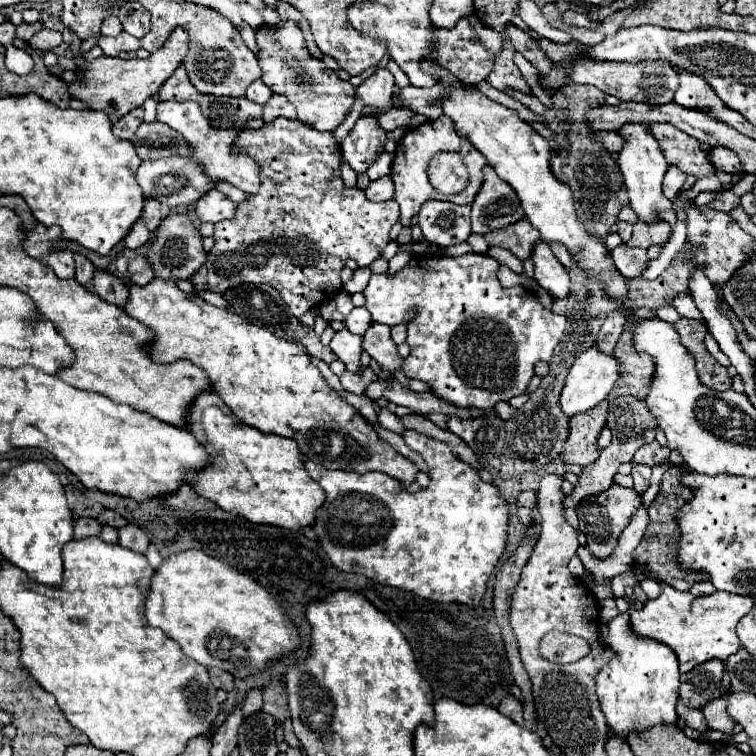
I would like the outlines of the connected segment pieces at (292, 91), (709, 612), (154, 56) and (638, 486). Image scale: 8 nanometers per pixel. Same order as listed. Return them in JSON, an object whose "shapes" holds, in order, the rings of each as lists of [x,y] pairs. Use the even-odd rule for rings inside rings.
{"shapes":[[[[283,19],[283,29],[279,33],[255,33],[257,39],[257,59],[261,67],[261,81],[279,95],[285,95],[297,109],[297,119],[303,123],[311,123],[319,131],[335,131],[349,111],[353,109],[353,85],[349,81],[339,79],[335,71],[323,69],[313,73],[309,69],[311,63],[323,63],[321,59],[311,57],[307,51],[301,29],[291,21]]],[[[663,583],[661,595],[657,599],[645,601],[641,609],[633,609],[624,598],[617,598],[616,606],[620,613],[629,610],[629,625],[635,635],[657,639],[659,643],[671,647],[681,665],[681,674],[684,674],[709,659],[725,661],[729,655],[733,655],[739,649],[735,625],[743,615],[751,611],[753,597],[733,595],[725,591],[715,591],[713,595],[697,597],[689,591],[685,593],[675,591],[673,587]]],[[[177,27],[171,31],[171,37],[165,41],[163,49],[151,53],[147,59],[121,59],[121,57],[97,57],[89,61],[89,65],[77,73],[77,81],[69,85],[71,97],[77,97],[85,101],[95,111],[105,111],[111,119],[111,123],[117,123],[123,115],[127,115],[131,109],[141,107],[145,99],[153,97],[159,87],[173,75],[173,71],[179,67],[183,57],[189,49],[189,37],[183,27]],[[79,79],[85,79],[81,83]]],[[[633,465],[633,471],[631,471],[631,475],[633,475],[633,481],[635,481],[635,485],[633,485],[633,489],[641,495],[647,487],[649,487],[649,479],[651,479],[651,467],[649,465]]]]}

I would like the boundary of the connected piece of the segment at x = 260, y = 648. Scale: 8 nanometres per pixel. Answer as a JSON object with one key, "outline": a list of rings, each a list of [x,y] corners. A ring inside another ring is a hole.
{"outline":[[[199,549],[179,551],[163,559],[147,589],[145,619],[177,641],[187,657],[239,677],[263,669],[267,661],[299,645],[289,617],[259,583]]]}

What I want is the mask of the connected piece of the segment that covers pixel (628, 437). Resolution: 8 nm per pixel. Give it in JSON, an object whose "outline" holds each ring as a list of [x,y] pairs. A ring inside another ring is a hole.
{"outline":[[[623,395],[623,397],[615,397],[611,403],[609,403],[609,411],[607,411],[607,427],[611,429],[613,433],[613,439],[611,443],[599,451],[599,457],[597,461],[593,461],[591,465],[585,465],[583,467],[583,473],[579,475],[579,481],[573,485],[571,493],[567,493],[563,497],[563,509],[573,509],[583,497],[591,495],[591,493],[599,493],[603,489],[607,489],[611,485],[611,477],[617,473],[619,465],[621,463],[631,463],[631,457],[635,455],[635,451],[653,441],[655,439],[655,427],[657,427],[657,421],[655,417],[647,411],[645,403],[639,401],[637,397],[631,397],[631,395]]]}

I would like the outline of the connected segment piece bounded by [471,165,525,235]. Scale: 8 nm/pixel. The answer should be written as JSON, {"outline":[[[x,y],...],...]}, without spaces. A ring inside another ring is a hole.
{"outline":[[[491,165],[483,169],[483,185],[473,201],[471,227],[473,233],[487,233],[501,227],[507,227],[523,217],[517,193],[503,179],[497,177]]]}

